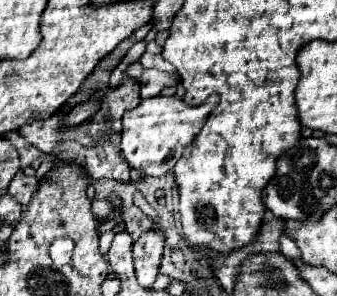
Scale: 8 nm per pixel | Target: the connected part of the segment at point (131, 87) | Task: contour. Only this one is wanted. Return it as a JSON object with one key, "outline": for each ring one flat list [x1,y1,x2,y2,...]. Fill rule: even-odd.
{"outline":[[127,74,123,76,121,84,117,88,101,88,97,92,91,94,91,98,95,94,101,94,99,98,99,110,85,122,71,126,71,128,63,128,63,120,55,122,55,118,67,118,71,108,59,108,53,116,49,116,47,120,35,120,33,124,21,126,19,134,31,142,33,146,37,146,41,152,45,154,55,154,59,160,63,162,73,162,77,166,81,166,87,174,91,174,93,178,115,178,119,182,129,182,129,164,125,162,125,158,121,156,121,148,119,148,119,140,121,140,121,118,127,110,135,108,141,98,139,98,139,82,129,78]]}

